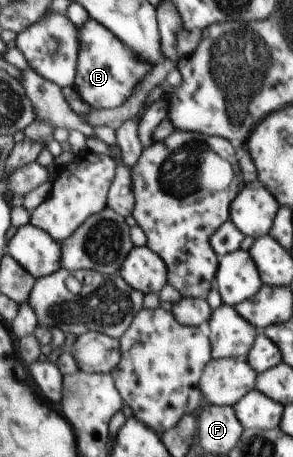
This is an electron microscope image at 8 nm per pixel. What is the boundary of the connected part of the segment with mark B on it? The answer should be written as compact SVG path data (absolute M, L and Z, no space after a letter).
M88 18L80 27L75 27L75 30L78 49L72 88L90 108L113 108L122 105L130 97L132 89L154 65L138 58L111 30L92 18Z

